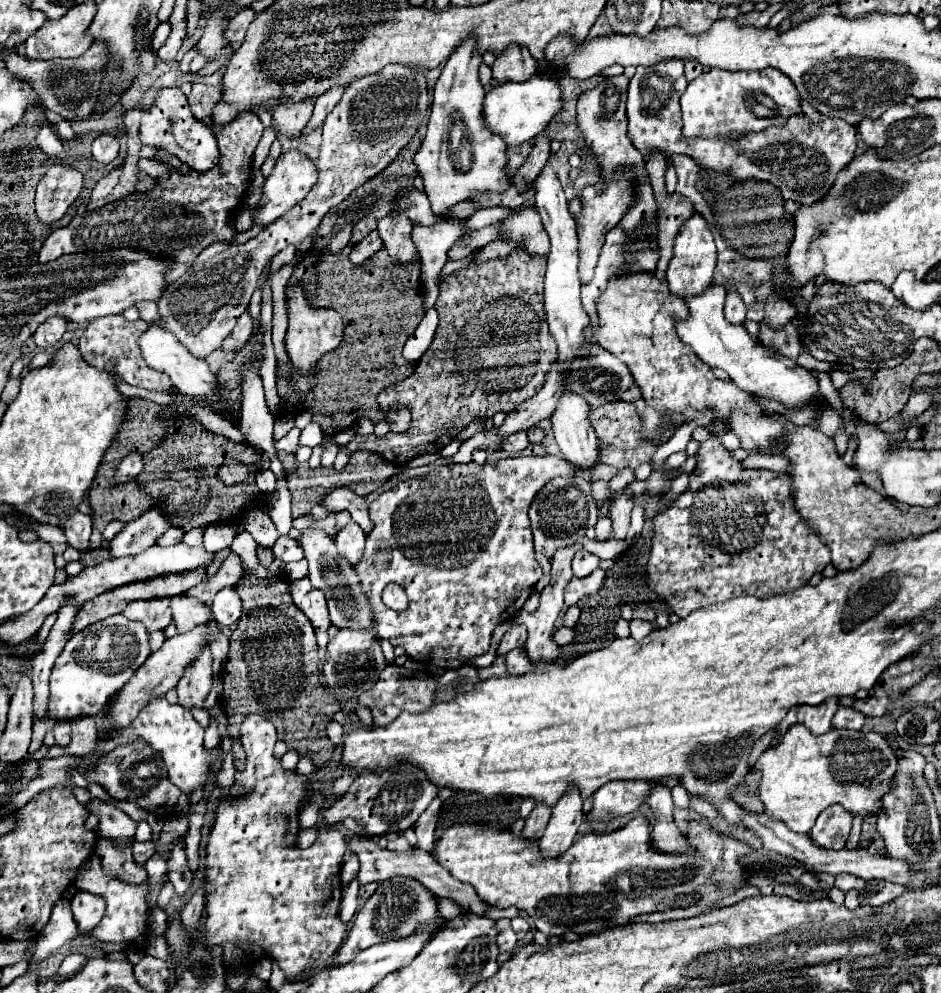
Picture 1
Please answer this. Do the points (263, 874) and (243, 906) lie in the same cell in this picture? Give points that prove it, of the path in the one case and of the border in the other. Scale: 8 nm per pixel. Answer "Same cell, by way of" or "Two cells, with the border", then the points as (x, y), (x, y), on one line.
Same cell, by way of (258, 884), (241, 903)

